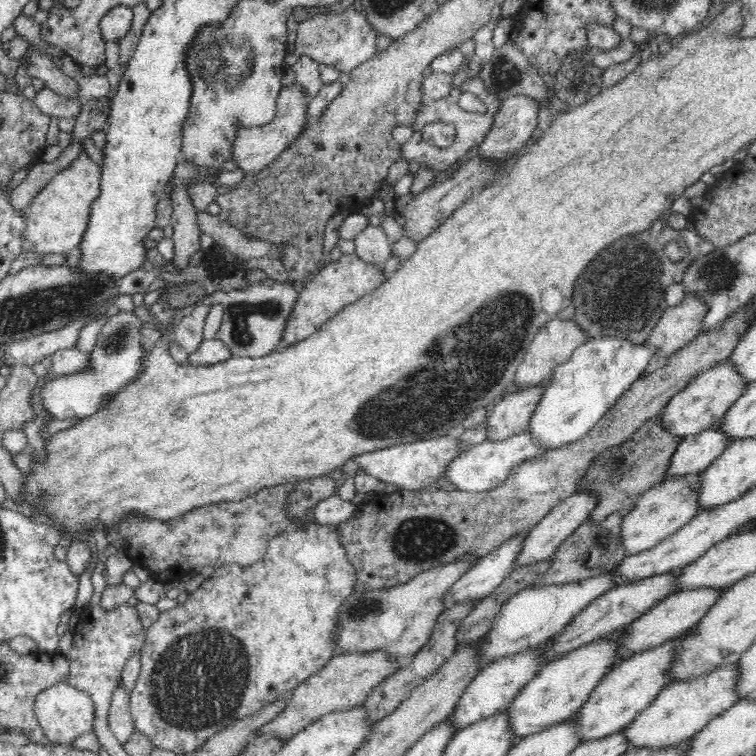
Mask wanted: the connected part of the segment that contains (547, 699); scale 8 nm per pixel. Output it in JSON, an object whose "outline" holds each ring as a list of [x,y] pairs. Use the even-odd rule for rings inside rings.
{"outline":[[[626,627],[618,629],[614,633],[606,634],[606,637],[590,642],[590,645],[580,646],[562,654],[540,669],[506,707],[509,710],[509,726],[514,731],[517,741],[535,733],[542,733],[542,730],[550,729],[552,725],[576,715],[577,710],[590,698],[594,687],[598,686],[614,665],[628,657],[621,648],[625,634]]]}

